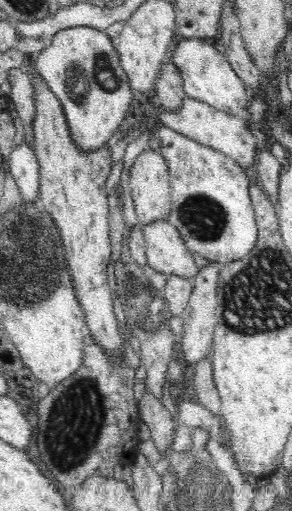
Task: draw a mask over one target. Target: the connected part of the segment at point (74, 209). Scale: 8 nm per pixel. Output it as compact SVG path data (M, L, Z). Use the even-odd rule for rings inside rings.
M35 69L33 72L33 85L35 86L36 118L32 125L33 146L36 158L39 162L40 191L38 191L41 209L51 215L56 228L60 231L60 239L65 249L65 260L69 274L71 275L75 296L85 315L85 322L89 329L89 335L111 357L123 357L122 345L124 338L118 326L118 319L113 311L114 300L112 300L112 289L108 283L108 265L110 265L110 229L108 225L109 209L106 194L106 180L110 175L112 163L112 150L108 145L92 152L82 152L78 146L74 146L70 137L70 130L64 108L56 95L50 91L48 86Z

